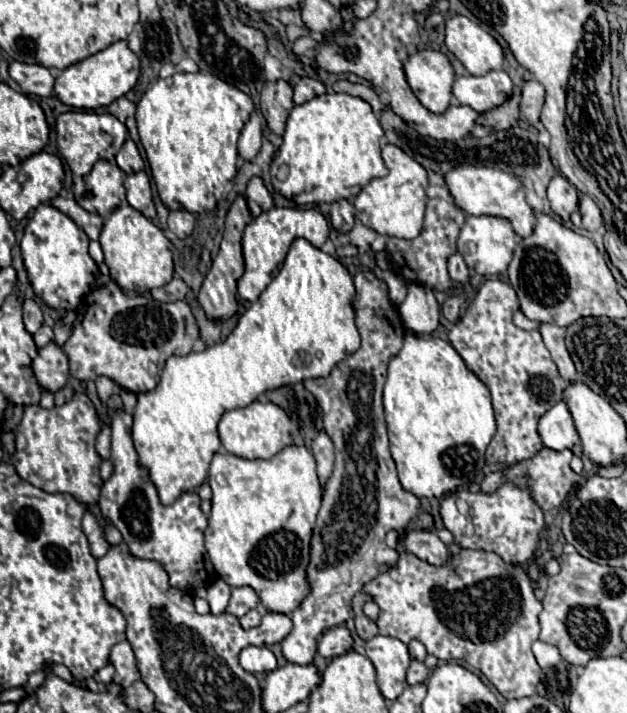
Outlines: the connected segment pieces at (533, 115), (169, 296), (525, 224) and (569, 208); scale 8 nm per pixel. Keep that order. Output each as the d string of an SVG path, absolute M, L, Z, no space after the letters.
M530 79L522 85L522 101L520 101L520 111L522 115L534 125L540 121L540 111L544 107L544 87Z
M172 279L172 281L166 283L164 287L152 289L152 297L154 297L156 301L164 301L164 303L184 299L186 293L188 293L188 285L186 285L182 279Z
M456 167L446 175L446 183L448 183L450 195L454 197L456 205L462 211L470 215L506 217L508 221L512 221L512 227L520 237L530 237L534 233L536 213L526 199L526 191L520 177L490 169L490 167Z
M556 175L548 185L548 201L552 211L566 223L570 223L570 215L578 209L578 189L562 175Z

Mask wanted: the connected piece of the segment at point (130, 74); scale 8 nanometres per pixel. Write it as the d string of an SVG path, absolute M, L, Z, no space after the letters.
M118 41L104 51L70 65L56 77L56 97L76 109L98 109L106 107L118 97L126 95L140 77L140 57L128 47L128 41Z

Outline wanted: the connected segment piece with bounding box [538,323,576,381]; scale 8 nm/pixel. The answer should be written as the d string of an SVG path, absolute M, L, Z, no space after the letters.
M540 323L538 327L542 339L544 339L544 345L548 347L560 375L566 379L566 381L576 381L576 369L574 369L574 363L566 351L566 345L564 345L564 329L558 327L558 325L550 325L550 323Z

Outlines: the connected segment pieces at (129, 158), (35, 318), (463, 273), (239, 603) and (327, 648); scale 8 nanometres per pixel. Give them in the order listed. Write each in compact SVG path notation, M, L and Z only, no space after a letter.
M128 137L118 154L116 155L116 163L126 174L135 173L144 169L144 161L140 157L140 151L136 147L136 143Z
M34 299L24 301L24 323L30 333L36 333L42 325L42 309Z
M454 253L448 259L448 273L450 273L450 279L454 283L466 283L468 281L468 267L466 267L464 257L460 253Z
M234 587L232 597L230 597L230 605L226 607L226 613L242 617L246 611L256 608L258 605L258 596L250 587Z
M340 625L340 627L332 627L328 629L322 639L318 641L318 653L322 657L338 657L348 653L354 647L354 639L348 627Z

